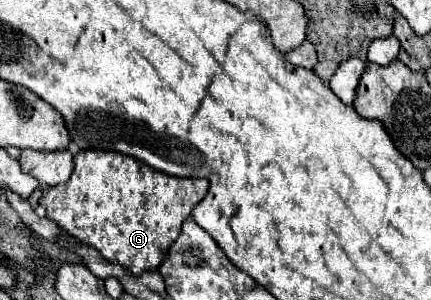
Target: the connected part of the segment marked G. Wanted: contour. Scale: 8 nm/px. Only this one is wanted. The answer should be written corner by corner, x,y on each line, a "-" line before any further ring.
79,151
73,157
75,169
67,183
49,187
43,191
41,203
47,209
47,217
61,229
73,235
83,245
97,249
107,261
113,261
131,273
155,271
169,253
169,247
177,241
183,221
191,217
191,209
207,195
209,179
179,179
143,165
139,159
117,151

